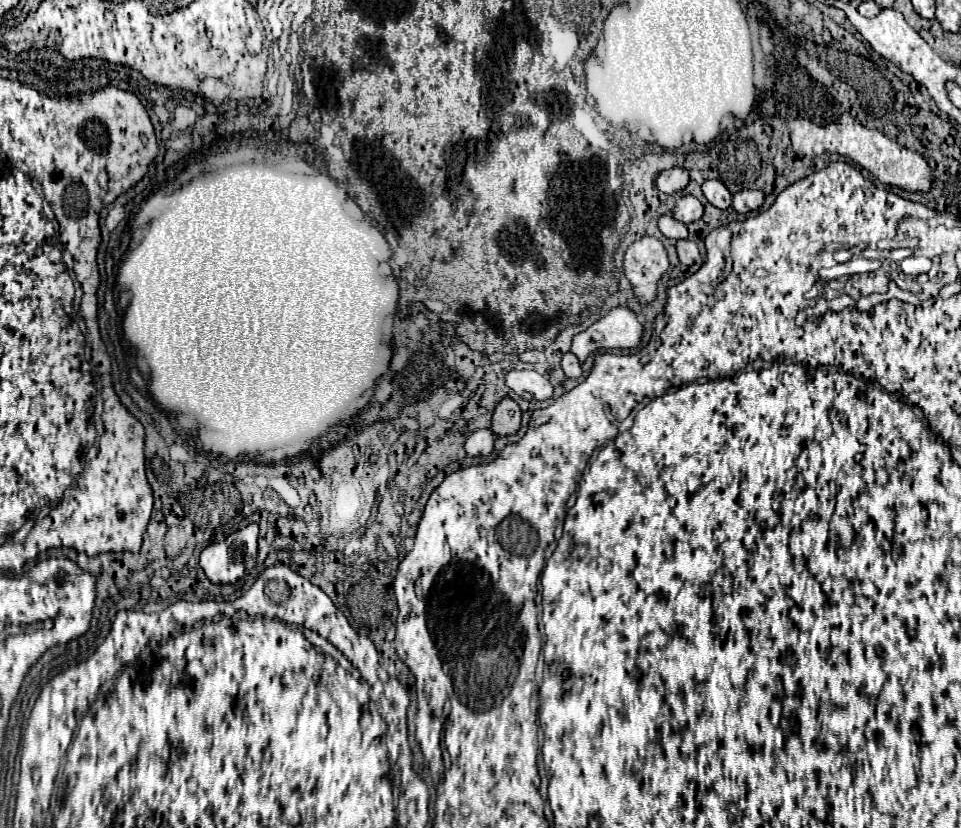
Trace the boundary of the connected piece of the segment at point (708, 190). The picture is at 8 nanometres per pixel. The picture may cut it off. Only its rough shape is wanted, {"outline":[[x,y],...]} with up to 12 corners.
{"outline":[[704,181],[708,203],[728,209],[732,195],[722,181]]}

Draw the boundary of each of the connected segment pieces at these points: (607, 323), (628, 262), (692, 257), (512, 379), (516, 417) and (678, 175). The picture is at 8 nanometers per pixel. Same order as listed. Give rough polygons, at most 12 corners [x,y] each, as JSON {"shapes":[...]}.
{"shapes":[[[616,307],[572,339],[582,363],[598,349],[634,349],[642,325]],[[656,237],[634,241],[624,273],[640,305],[656,299],[668,255]],[[690,239],[676,241],[678,259],[694,265],[700,259],[698,245]],[[512,369],[506,385],[522,399],[550,399],[550,381]],[[514,399],[494,407],[490,429],[494,435],[518,431],[522,413]],[[682,167],[666,169],[658,175],[656,187],[666,195],[688,185]]]}

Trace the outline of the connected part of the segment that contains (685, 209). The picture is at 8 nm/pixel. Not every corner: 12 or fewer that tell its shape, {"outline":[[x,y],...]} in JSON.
{"outline":[[684,195],[672,215],[688,225],[702,217],[702,203]]}

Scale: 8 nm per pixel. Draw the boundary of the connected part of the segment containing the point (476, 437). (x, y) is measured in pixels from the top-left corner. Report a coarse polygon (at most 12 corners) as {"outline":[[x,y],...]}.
{"outline":[[490,429],[470,433],[464,443],[468,457],[490,455],[494,435]]}

